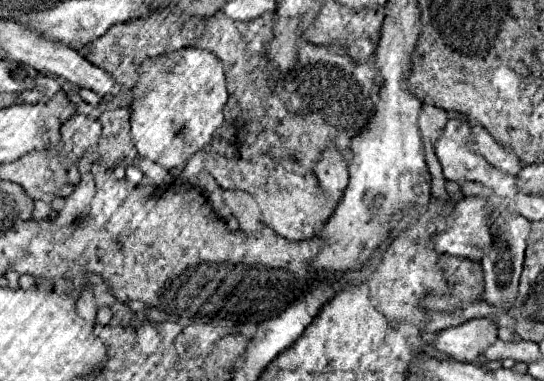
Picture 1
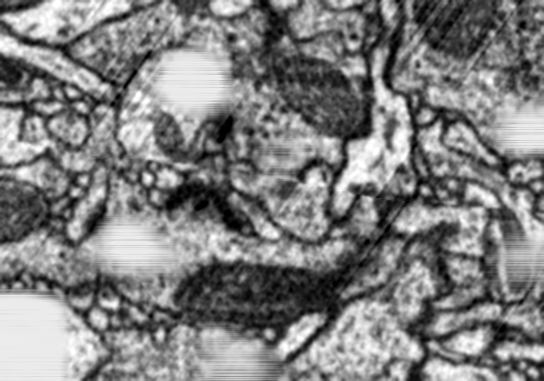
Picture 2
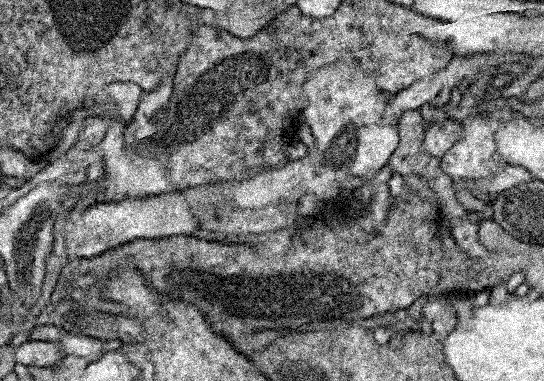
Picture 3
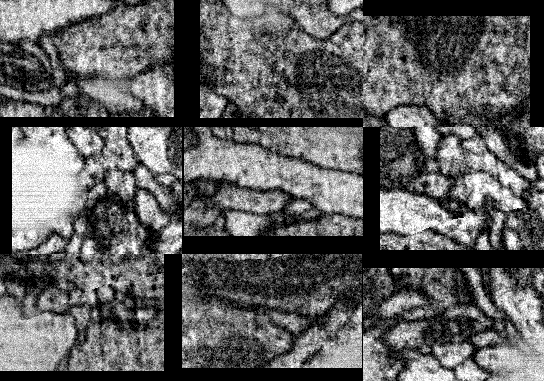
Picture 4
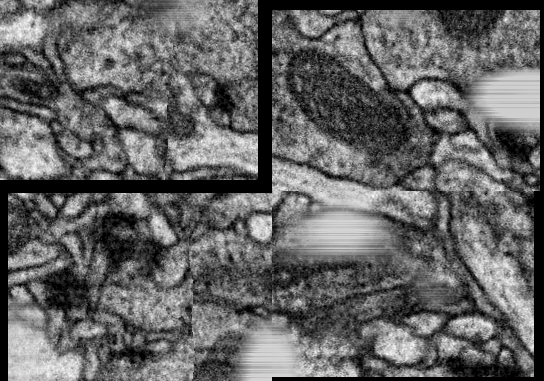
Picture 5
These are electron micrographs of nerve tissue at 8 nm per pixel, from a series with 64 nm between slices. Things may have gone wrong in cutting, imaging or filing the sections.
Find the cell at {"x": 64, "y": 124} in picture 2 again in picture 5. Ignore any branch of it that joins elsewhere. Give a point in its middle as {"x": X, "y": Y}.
{"x": 80, "y": 150}

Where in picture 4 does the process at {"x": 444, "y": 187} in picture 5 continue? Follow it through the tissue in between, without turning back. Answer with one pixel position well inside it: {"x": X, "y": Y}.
{"x": 543, "y": 225}

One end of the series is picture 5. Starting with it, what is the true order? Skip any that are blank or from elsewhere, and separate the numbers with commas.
5, 4, 3, 2, 1

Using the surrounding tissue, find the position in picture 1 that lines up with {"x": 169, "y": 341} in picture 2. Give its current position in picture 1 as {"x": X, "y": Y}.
{"x": 155, "y": 339}

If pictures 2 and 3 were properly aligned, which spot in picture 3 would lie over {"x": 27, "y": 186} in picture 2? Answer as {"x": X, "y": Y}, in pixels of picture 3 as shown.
{"x": 514, "y": 189}

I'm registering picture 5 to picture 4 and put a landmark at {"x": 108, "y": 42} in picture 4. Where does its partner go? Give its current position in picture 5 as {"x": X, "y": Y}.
{"x": 115, "y": 56}

